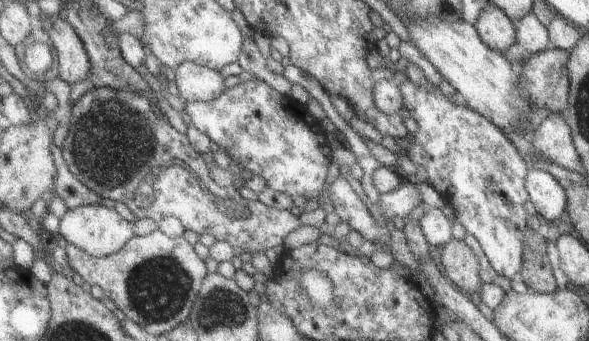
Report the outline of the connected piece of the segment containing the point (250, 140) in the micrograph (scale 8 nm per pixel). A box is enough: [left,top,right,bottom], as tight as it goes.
[174,80,333,200]

